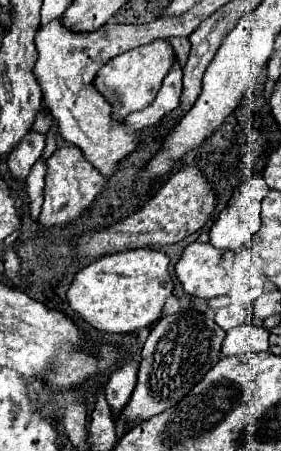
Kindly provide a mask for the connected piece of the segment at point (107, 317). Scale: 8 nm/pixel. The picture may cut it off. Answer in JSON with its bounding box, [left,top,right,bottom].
[67,247,171,333]

